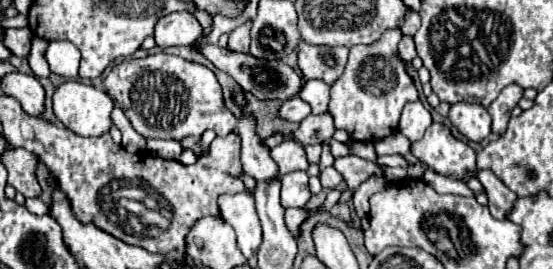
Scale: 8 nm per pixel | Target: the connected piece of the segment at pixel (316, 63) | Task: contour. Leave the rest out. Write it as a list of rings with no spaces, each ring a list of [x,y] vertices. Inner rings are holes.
[[[300,41],[298,45],[298,65],[306,79],[322,79],[332,85],[348,59],[348,47],[328,47],[328,45],[308,45]]]

